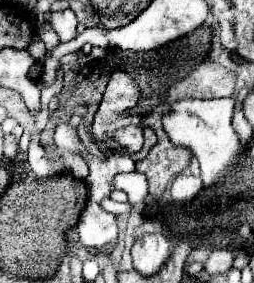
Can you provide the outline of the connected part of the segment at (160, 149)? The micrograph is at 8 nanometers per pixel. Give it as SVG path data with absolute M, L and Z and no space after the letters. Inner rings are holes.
M162 105L156 107L146 119L144 125L152 127L158 135L158 143L150 149L150 153L136 163L136 171L144 173L148 177L148 187L150 187L150 195L154 195L154 199L162 199L162 193L168 185L168 181L172 181L176 175L180 175L180 171L184 171L192 159L192 153L188 149L176 147L170 143L170 139L166 137L164 129L162 129Z

